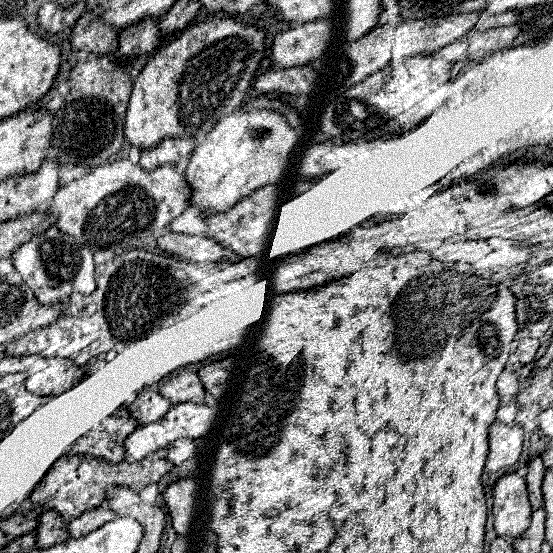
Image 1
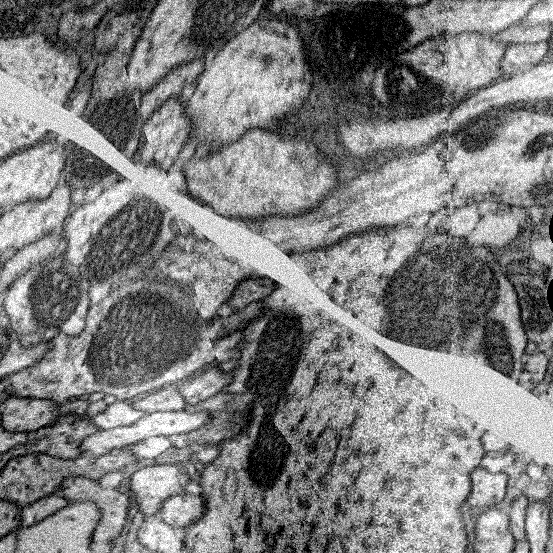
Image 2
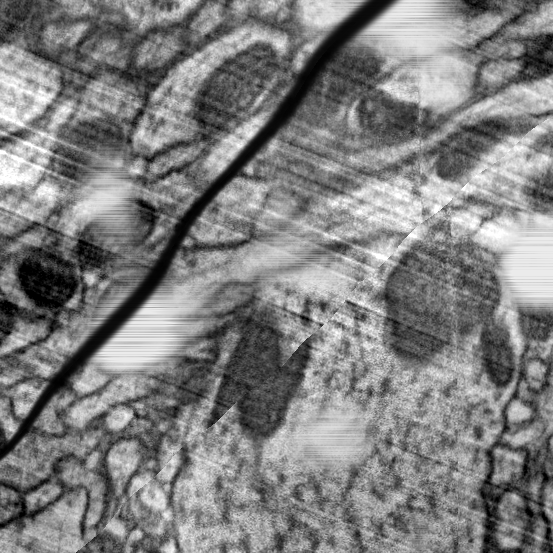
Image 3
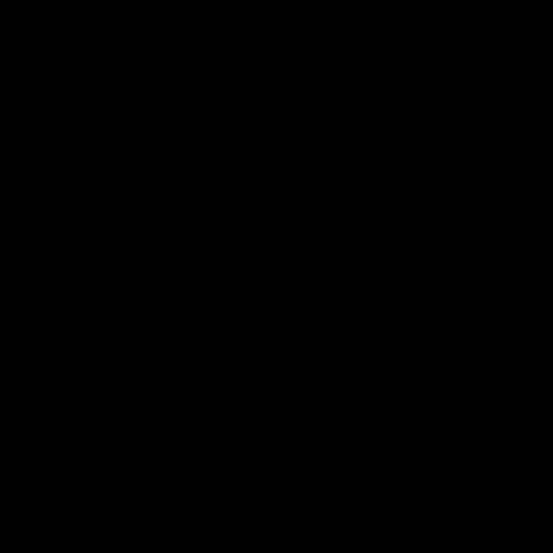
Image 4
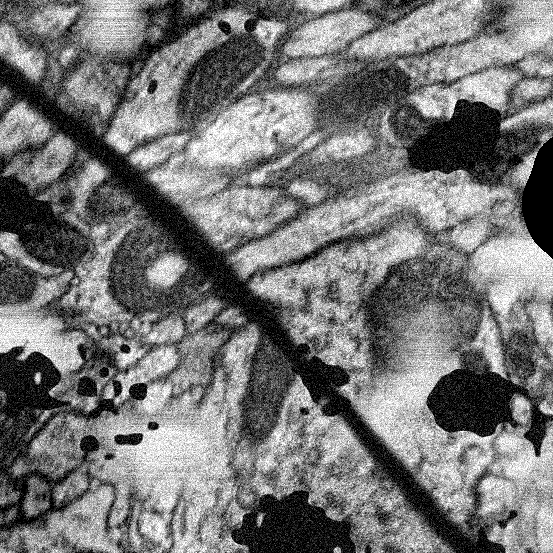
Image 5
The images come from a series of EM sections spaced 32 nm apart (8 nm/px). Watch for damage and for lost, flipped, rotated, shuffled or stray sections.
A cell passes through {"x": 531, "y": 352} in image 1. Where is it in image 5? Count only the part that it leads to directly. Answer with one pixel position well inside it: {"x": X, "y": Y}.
{"x": 524, "y": 409}

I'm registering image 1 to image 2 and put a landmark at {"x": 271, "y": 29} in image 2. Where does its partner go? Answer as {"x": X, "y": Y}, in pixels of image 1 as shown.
{"x": 265, "y": 106}

